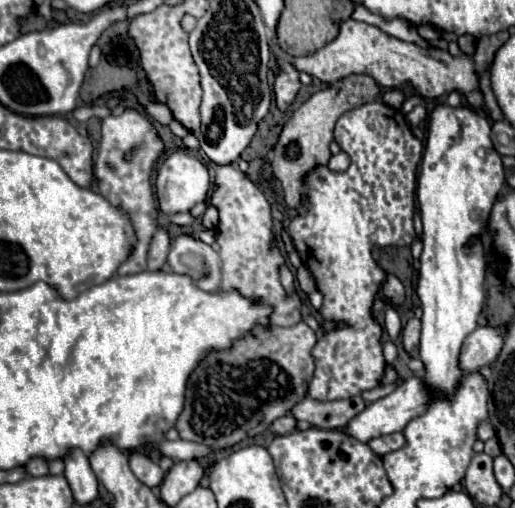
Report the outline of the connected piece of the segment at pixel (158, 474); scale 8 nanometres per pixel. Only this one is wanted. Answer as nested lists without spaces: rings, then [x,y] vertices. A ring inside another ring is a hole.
[[[129,452],[129,466],[131,466],[133,474],[149,488],[159,486],[165,476],[165,472],[159,468],[159,464],[155,464],[149,456],[145,456],[141,452]]]

